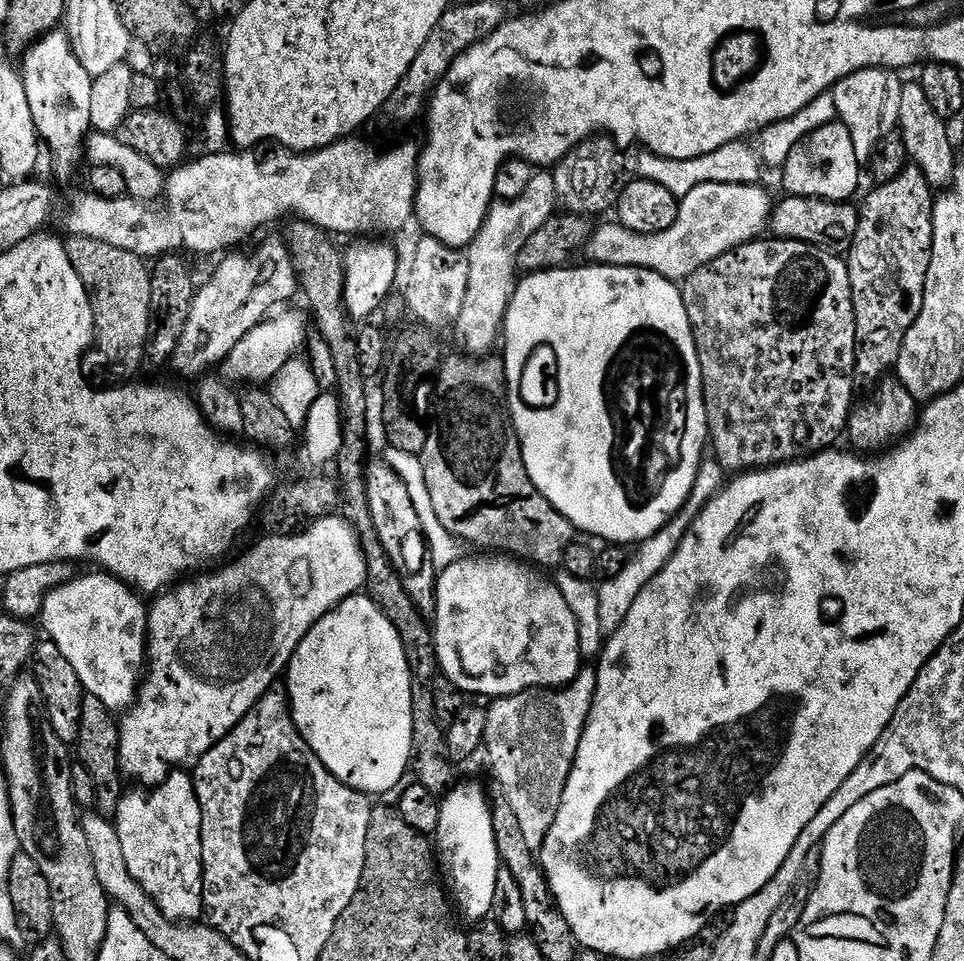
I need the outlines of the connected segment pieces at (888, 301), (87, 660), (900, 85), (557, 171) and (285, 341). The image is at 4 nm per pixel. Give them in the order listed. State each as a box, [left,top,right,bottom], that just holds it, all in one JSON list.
[[846,166,934,377],[40,572,148,712],[834,68,905,158],[552,134,628,218],[222,306,306,384]]

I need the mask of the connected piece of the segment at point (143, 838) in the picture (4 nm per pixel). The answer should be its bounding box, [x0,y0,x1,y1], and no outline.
[114,770,206,922]

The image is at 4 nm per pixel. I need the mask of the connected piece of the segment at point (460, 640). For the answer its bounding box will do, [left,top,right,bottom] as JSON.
[434,554,582,698]

